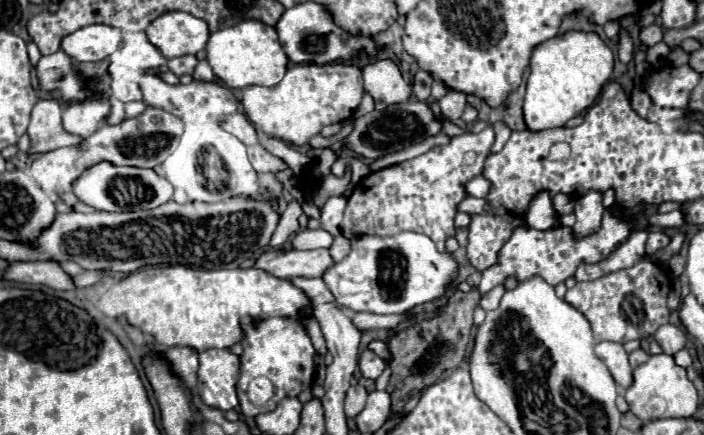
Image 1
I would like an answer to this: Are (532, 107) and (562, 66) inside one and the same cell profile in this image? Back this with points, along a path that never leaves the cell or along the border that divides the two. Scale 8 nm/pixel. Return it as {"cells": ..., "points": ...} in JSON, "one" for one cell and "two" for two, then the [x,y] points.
{"cells":"one","points":[[539,106],[552,98]]}

